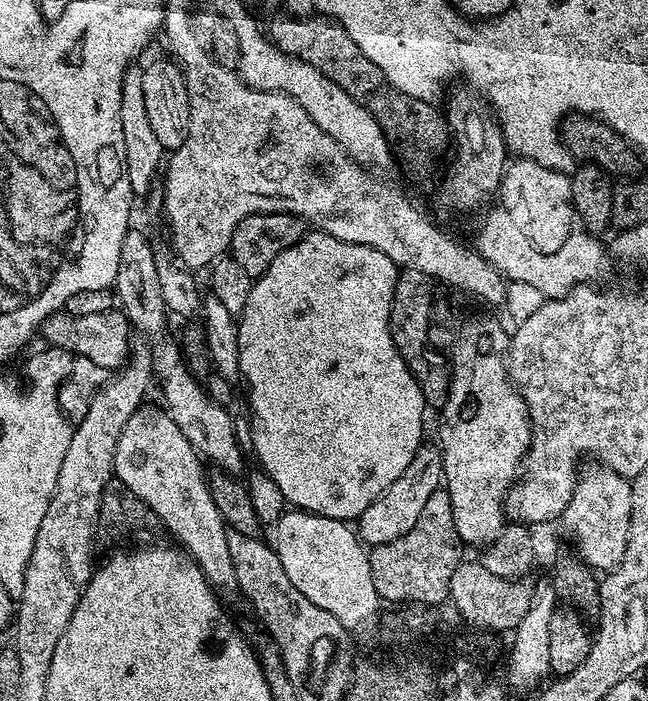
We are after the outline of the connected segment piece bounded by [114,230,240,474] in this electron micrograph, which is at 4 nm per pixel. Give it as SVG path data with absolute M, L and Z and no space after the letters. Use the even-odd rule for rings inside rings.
M130 230L122 238L122 252L118 254L118 274L114 285L114 296L124 307L128 320L151 341L150 348L152 370L155 379L160 379L160 392L164 395L163 407L168 416L182 430L184 437L192 443L192 447L205 461L213 460L217 469L229 474L236 474L240 468L240 448L236 440L228 436L232 432L232 420L222 405L216 404L212 409L212 400L204 393L205 385L191 376L181 349L176 344L164 340L164 327L170 321L169 313L164 307L160 279L158 278L157 257L154 258L152 248L142 233Z

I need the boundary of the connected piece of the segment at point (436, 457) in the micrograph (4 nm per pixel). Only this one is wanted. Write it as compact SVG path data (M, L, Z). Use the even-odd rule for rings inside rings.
M422 446L416 452L416 456L406 466L404 475L399 476L374 502L370 502L358 517L358 536L365 545L375 546L394 542L394 538L402 538L410 526L418 520L418 514L422 512L422 506L426 506L426 498L434 494L434 490L442 484L442 455L439 447Z

